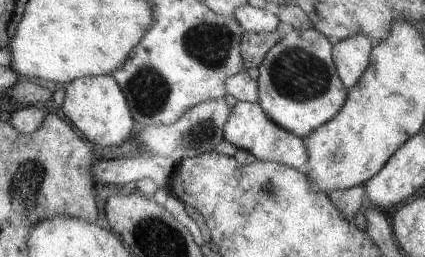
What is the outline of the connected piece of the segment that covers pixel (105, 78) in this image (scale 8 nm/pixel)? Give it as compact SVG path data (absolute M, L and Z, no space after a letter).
M109 74L83 76L67 83L61 110L85 139L90 139L99 147L119 145L131 133L130 108L125 94L117 80Z

